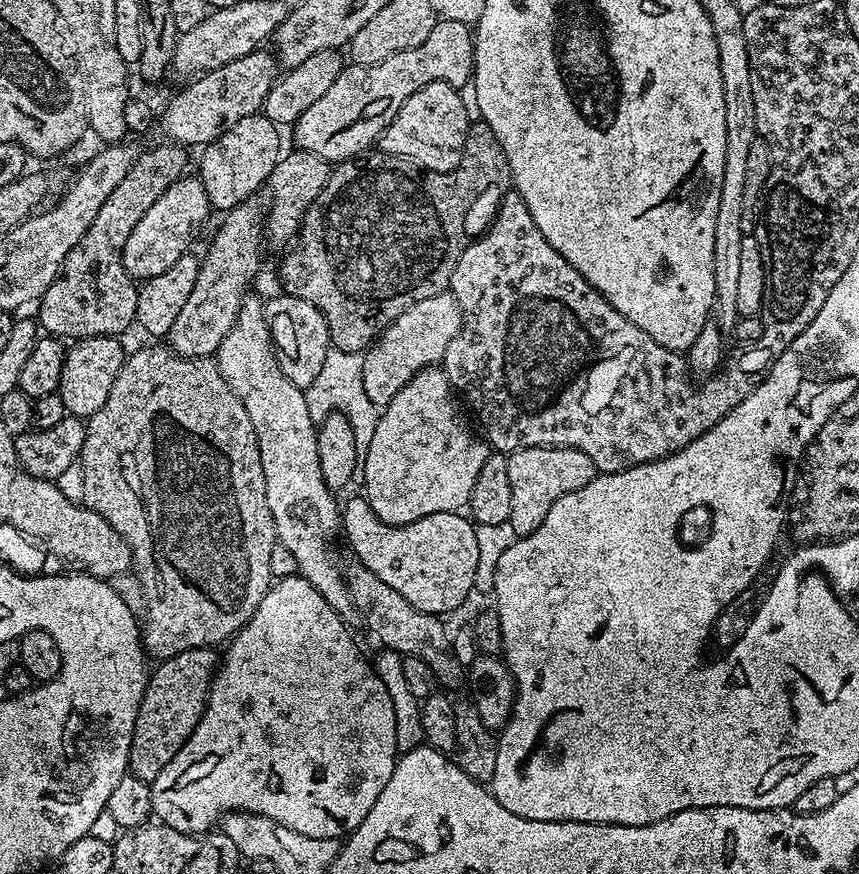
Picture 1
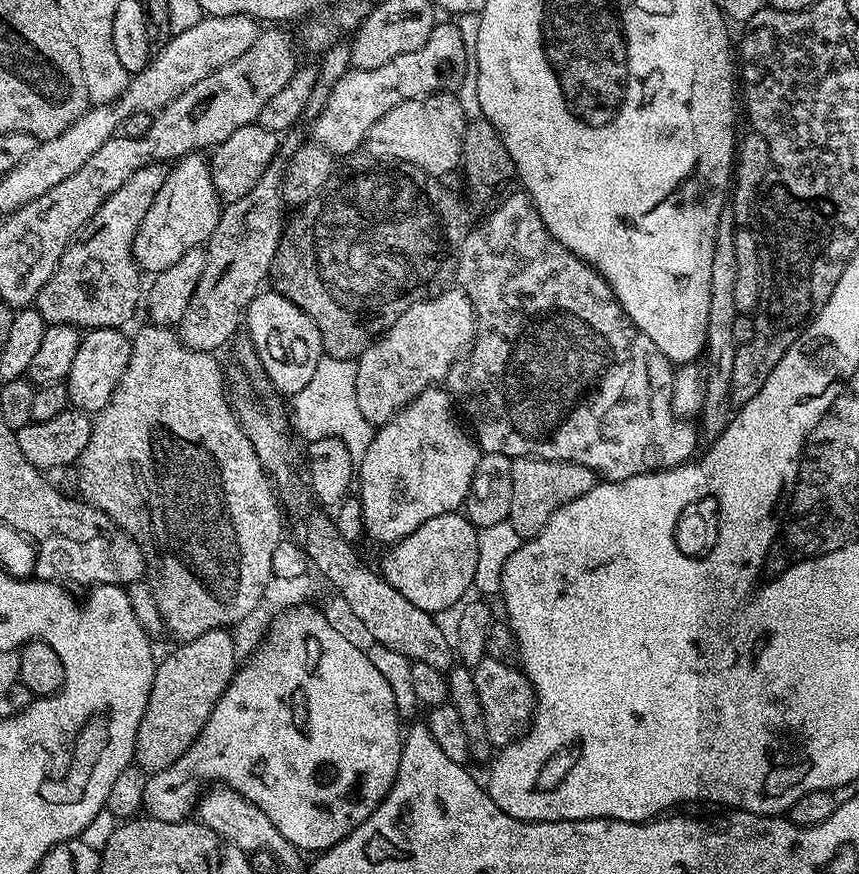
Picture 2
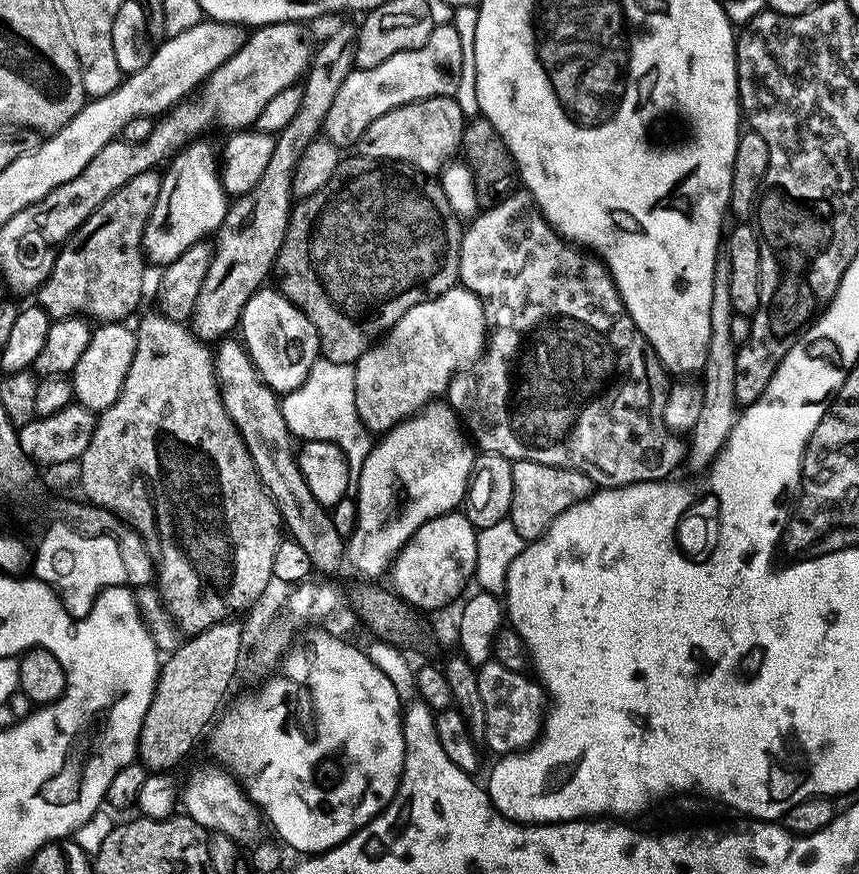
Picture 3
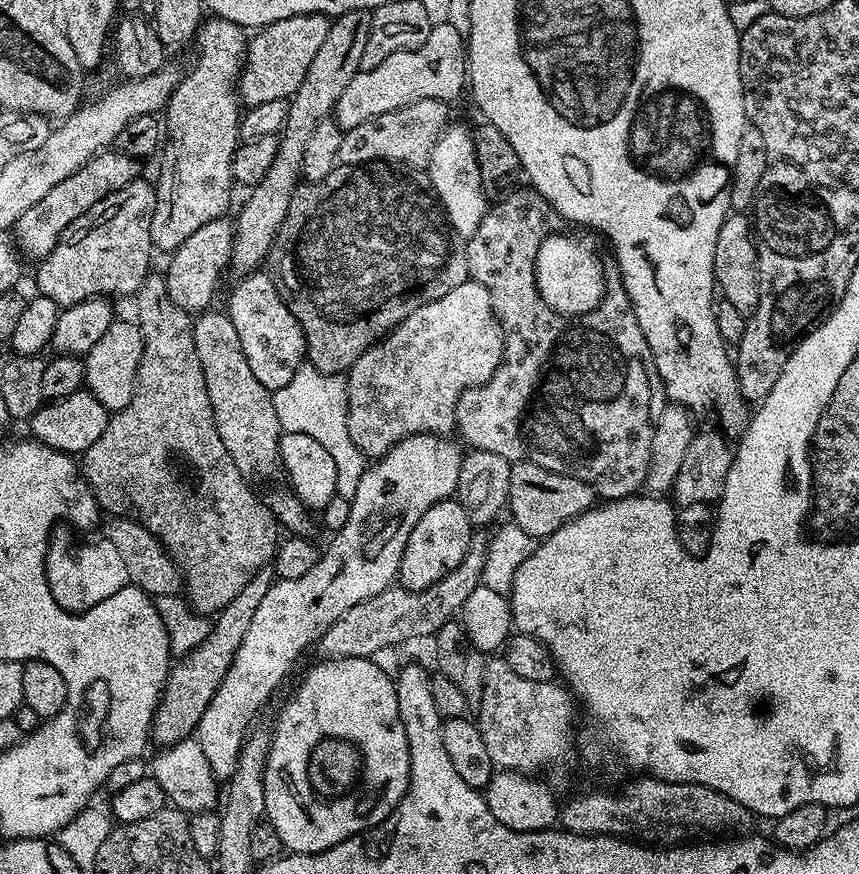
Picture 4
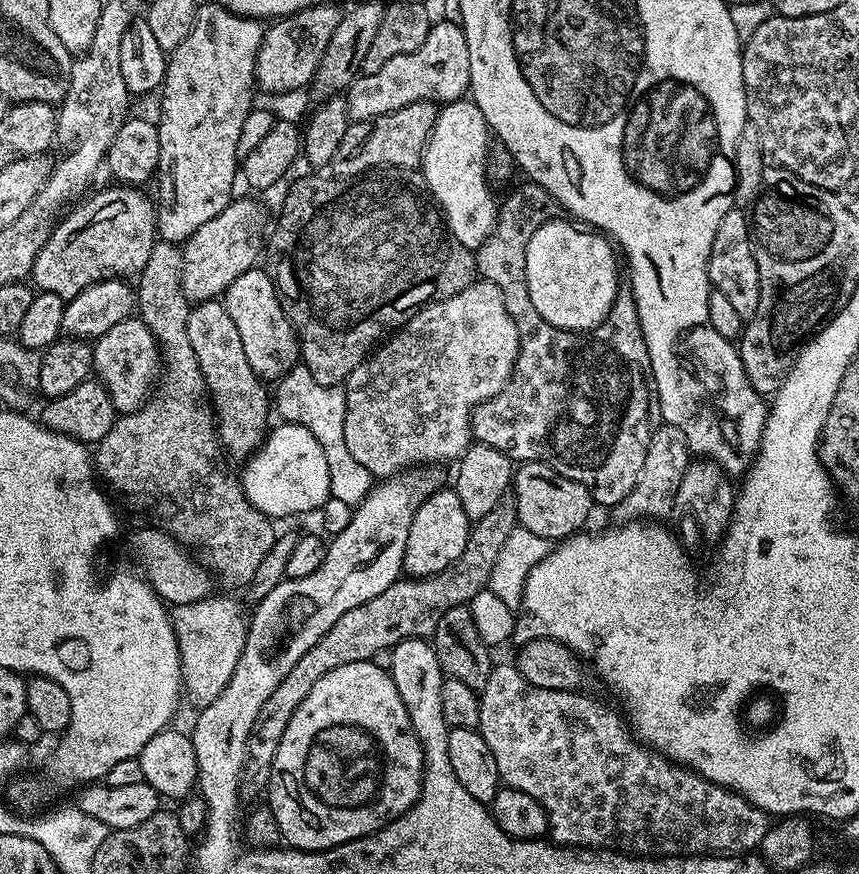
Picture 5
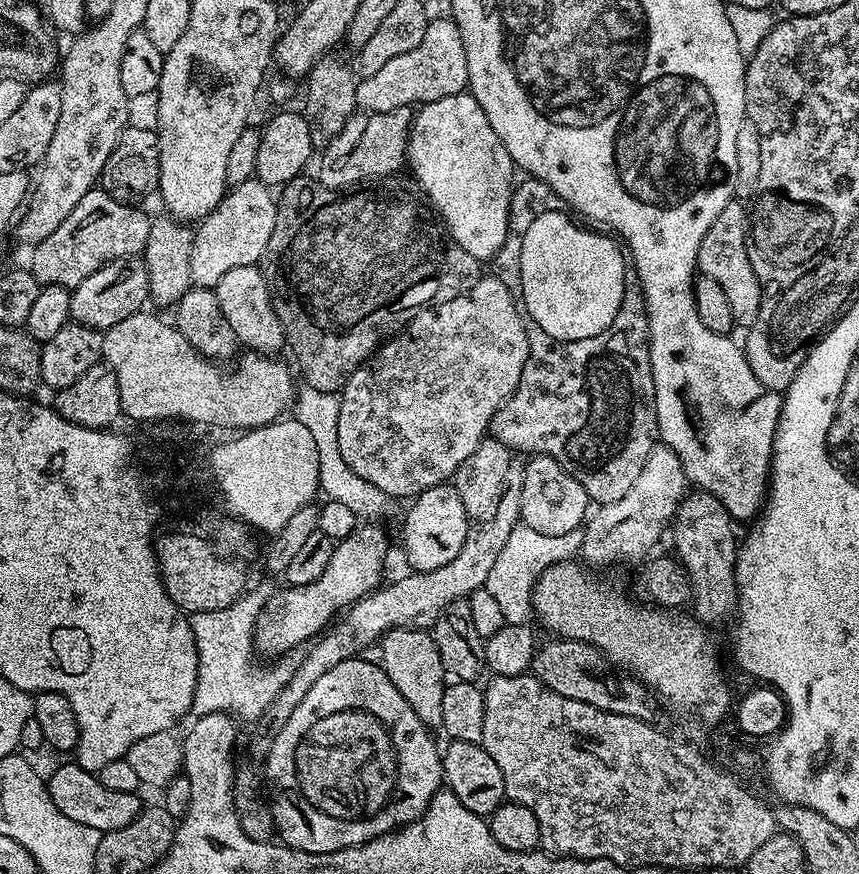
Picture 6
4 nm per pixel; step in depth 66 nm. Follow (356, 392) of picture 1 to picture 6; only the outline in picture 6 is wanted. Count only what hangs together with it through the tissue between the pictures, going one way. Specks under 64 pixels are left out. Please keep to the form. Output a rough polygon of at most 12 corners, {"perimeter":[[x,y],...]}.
{"perimeter":[[301,387],[294,418],[318,446],[320,492],[376,522],[393,497],[358,478],[338,450],[335,392]]}

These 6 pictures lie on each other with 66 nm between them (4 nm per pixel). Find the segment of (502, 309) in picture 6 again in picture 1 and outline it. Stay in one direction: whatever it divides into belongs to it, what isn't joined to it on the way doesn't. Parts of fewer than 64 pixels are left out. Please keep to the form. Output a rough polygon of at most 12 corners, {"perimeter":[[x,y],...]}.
{"perimeter":[[451,291],[414,302],[363,353],[383,406],[460,333]]}

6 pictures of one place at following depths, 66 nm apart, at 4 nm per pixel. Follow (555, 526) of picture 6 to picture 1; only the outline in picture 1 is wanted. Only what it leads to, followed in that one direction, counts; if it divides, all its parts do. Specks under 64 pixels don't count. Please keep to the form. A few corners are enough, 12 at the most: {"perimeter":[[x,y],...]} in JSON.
{"perimeter":[[558,446],[507,453],[510,526],[534,534],[550,506],[597,475]]}

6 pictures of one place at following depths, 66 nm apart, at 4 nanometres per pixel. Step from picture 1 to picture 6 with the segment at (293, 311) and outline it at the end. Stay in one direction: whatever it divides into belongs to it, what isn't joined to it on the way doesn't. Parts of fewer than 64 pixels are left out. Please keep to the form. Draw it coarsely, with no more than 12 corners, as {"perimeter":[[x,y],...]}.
{"perimeter":[[257,265],[234,266],[214,291],[245,349],[285,347]]}

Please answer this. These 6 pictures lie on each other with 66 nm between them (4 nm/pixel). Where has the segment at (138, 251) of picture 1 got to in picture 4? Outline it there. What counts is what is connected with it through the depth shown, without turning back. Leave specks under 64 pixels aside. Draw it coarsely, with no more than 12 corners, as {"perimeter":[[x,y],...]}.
{"perimeter":[[205,19],[166,109],[150,238],[225,215],[246,32]]}

